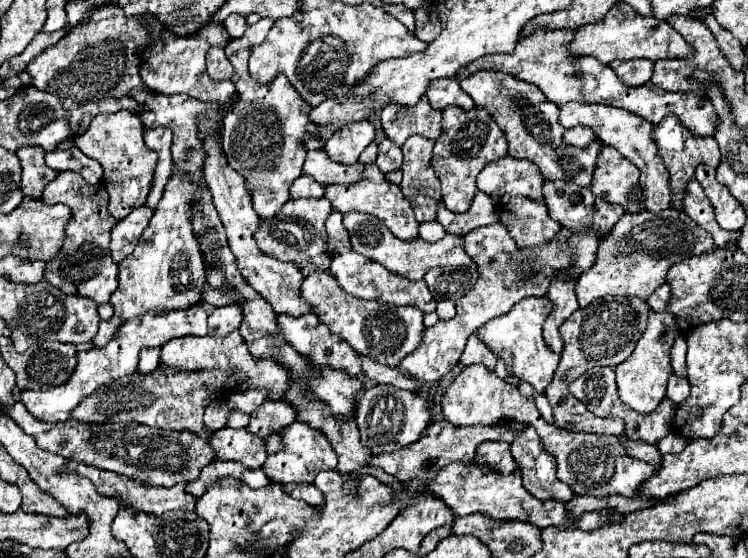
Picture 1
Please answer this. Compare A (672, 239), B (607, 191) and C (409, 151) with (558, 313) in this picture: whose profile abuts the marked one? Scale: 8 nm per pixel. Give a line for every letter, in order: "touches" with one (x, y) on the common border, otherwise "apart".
A: touches (575, 293)
B: apart
C: apart

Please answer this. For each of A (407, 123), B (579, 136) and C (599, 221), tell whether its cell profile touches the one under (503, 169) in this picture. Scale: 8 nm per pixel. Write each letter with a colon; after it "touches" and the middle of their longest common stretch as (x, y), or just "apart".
A: apart
B: apart
C: touches (542, 191)

